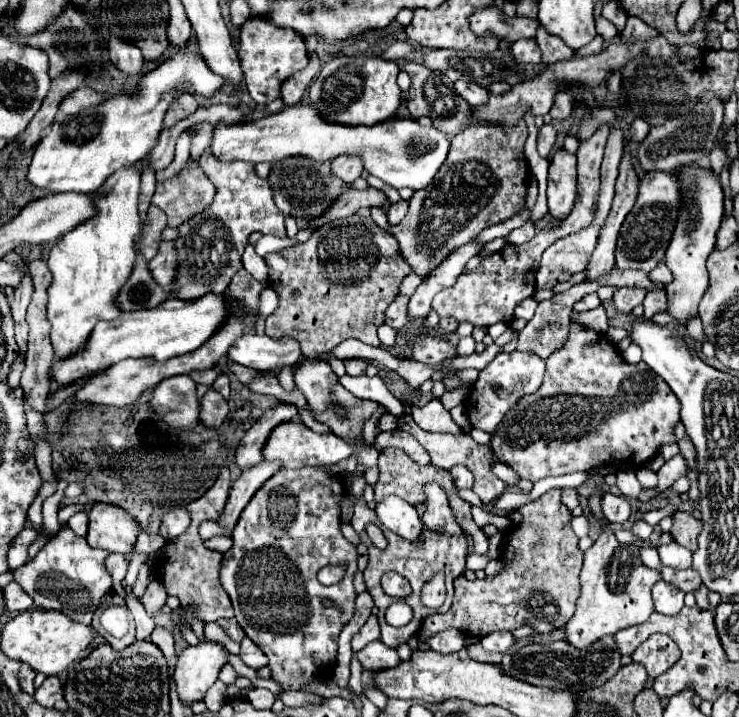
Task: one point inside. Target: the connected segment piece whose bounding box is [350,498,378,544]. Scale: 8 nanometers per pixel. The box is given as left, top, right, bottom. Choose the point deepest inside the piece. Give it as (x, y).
(362, 514)

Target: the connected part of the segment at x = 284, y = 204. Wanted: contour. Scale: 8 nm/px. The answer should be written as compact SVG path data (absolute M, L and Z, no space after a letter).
M288 156L286 160L280 160L278 164L272 164L268 184L272 188L274 204L284 216L292 216L296 220L318 220L326 214L326 208L350 186L338 176L330 172L330 160L318 162L302 156Z

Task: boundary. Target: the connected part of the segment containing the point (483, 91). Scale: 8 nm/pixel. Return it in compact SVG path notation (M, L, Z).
M456 80L454 82L456 92L470 104L470 106L482 106L486 104L488 96L488 88L476 84L476 82L466 82L466 80Z

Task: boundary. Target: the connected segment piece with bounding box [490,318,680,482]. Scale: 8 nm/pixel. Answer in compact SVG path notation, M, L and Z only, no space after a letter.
M570 318L570 336L562 348L548 356L542 386L534 394L524 396L504 416L502 424L492 434L490 446L500 462L508 464L530 482L538 482L548 476L592 470L594 466L636 472L648 466L664 444L672 444L676 440L674 424L678 420L680 402L656 372L650 372L650 368L642 362L626 362L606 334Z

